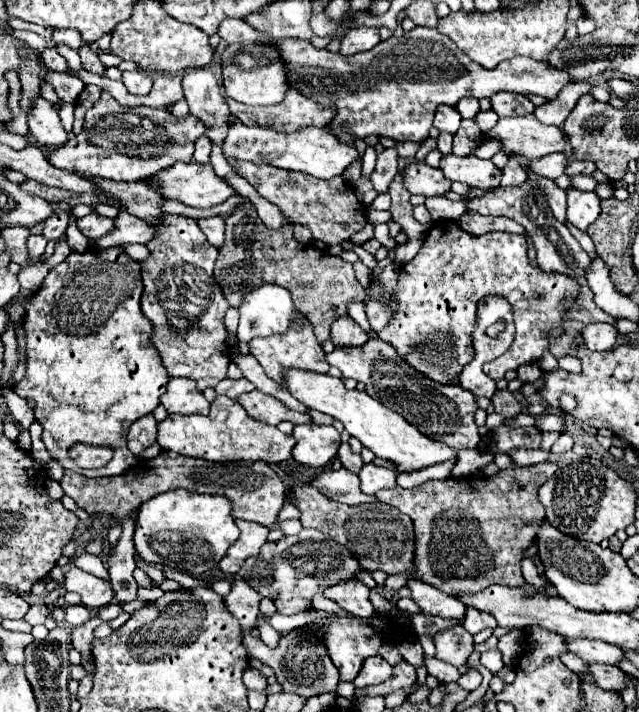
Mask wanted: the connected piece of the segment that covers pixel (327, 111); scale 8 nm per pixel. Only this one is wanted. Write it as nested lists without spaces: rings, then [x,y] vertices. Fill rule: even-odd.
[[[293,91],[285,95],[283,103],[275,107],[249,107],[237,103],[235,99],[225,97],[229,111],[237,117],[243,125],[259,125],[259,127],[273,127],[275,131],[297,131],[303,127],[327,127],[327,123],[335,117],[337,109],[319,105],[309,97]]]

